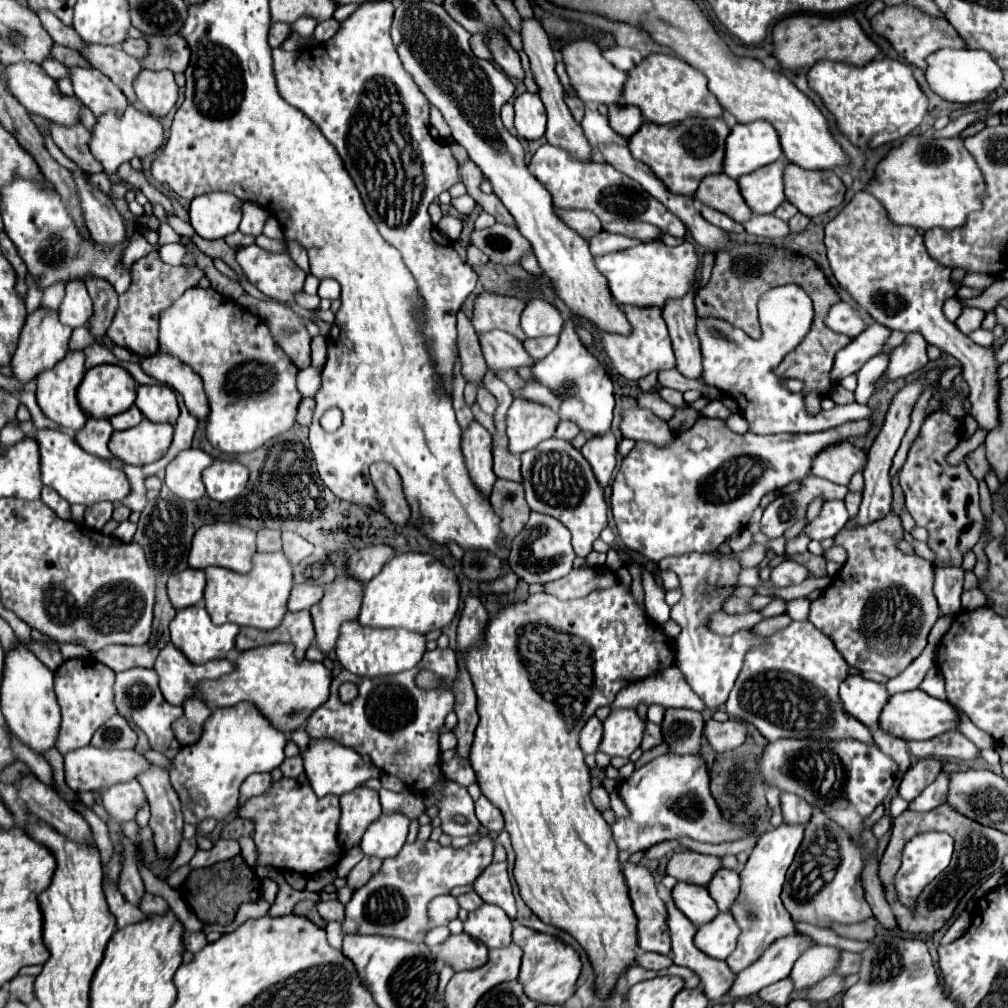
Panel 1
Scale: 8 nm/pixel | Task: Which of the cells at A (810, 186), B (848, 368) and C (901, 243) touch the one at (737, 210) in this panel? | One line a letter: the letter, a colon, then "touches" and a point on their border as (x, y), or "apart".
A: apart
B: apart
C: apart

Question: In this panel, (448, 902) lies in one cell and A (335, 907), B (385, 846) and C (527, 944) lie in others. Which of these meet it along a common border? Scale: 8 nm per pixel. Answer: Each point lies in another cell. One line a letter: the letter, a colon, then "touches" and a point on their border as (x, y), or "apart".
A: apart
B: apart
C: apart

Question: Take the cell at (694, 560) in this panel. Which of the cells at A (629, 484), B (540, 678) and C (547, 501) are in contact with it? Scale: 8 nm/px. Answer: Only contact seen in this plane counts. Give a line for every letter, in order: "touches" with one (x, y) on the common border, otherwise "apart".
A: touches (684, 554)
B: touches (676, 652)
C: apart

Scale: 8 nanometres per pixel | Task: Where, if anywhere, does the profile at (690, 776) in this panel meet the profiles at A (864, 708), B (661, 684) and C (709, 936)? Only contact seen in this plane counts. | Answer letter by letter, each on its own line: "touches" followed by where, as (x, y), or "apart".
A: apart
B: apart
C: apart

